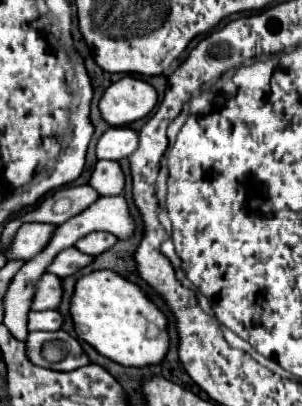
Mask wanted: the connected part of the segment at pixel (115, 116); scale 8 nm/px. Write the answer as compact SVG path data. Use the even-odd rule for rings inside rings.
M125 76L105 90L99 108L111 126L125 126L145 118L157 102L159 94L149 82L135 76Z

